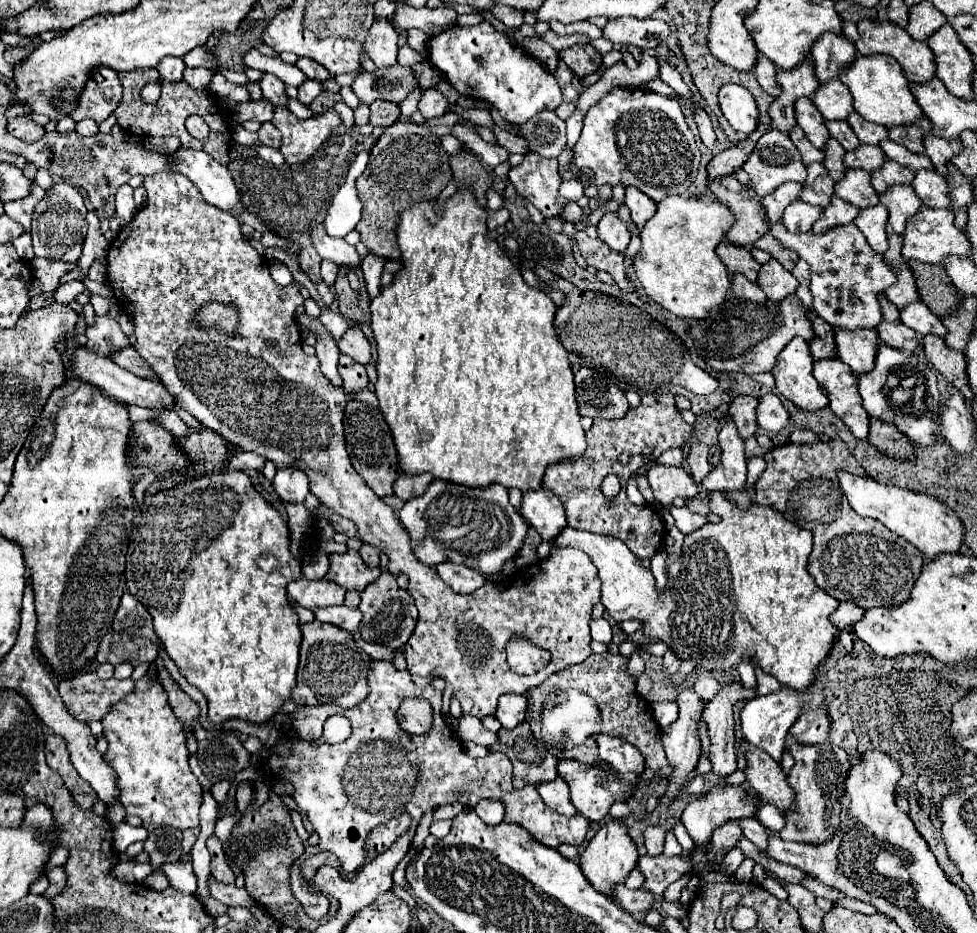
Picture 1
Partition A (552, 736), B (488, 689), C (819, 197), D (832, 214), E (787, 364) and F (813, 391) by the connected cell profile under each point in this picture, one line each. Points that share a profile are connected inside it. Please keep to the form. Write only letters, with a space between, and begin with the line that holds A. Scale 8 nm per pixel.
A
B
C
D
E F

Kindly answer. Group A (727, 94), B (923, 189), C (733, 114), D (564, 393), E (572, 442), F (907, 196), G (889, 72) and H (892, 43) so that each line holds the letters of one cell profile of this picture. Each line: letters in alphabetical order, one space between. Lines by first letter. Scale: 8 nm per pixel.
A C
B
D E
F
G
H

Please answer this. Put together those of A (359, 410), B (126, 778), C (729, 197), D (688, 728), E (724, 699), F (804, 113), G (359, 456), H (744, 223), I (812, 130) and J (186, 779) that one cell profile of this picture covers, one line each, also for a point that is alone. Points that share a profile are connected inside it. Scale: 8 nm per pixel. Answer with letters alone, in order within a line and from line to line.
A G
B J
C H
D
E
F I

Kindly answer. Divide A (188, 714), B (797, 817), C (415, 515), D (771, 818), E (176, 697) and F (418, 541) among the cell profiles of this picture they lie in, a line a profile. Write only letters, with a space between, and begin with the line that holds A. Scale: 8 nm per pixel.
A E
B
C F
D

